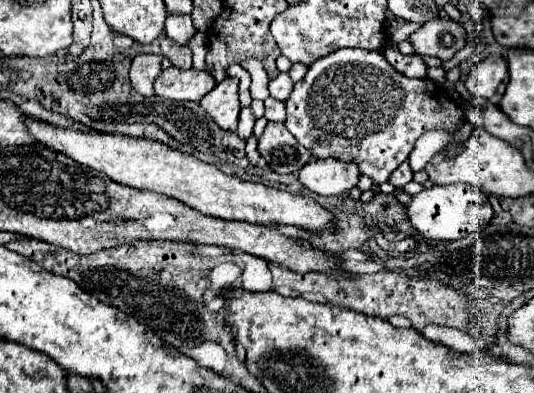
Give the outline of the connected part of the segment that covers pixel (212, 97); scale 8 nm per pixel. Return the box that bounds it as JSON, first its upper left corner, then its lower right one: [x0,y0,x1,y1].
[200,77,240,131]

